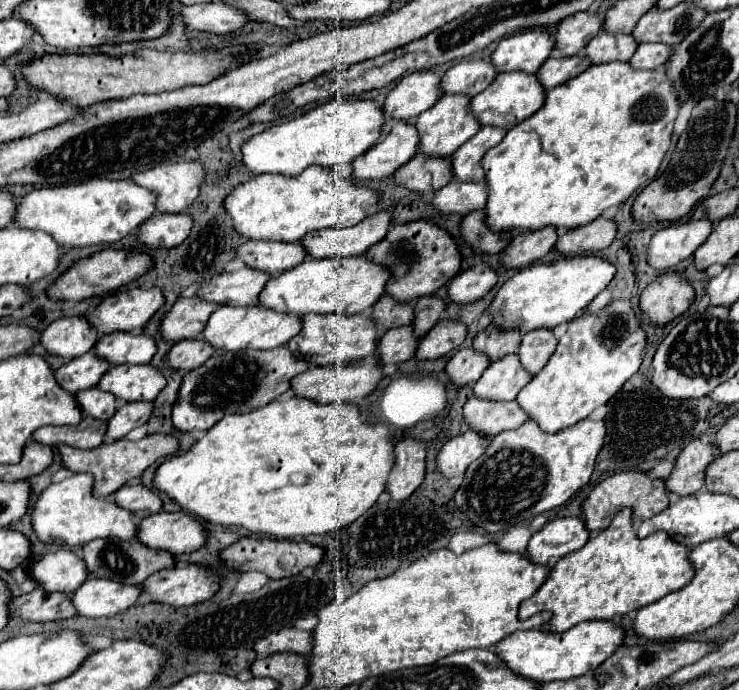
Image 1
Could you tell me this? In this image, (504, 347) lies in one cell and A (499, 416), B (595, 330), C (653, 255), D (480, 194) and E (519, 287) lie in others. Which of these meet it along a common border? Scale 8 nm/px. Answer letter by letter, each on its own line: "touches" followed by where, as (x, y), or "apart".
A: apart
B: apart
C: apart
D: apart
E: touches (506, 330)

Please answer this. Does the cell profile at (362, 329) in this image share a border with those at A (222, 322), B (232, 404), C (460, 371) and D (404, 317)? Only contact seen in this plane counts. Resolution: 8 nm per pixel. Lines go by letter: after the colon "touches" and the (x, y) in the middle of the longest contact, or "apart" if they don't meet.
A: touches (297, 333)
B: touches (296, 356)
C: apart
D: touches (374, 322)

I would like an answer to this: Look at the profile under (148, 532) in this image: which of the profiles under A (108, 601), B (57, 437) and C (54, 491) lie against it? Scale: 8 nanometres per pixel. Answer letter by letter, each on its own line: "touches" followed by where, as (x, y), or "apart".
A: apart
B: apart
C: touches (136, 528)

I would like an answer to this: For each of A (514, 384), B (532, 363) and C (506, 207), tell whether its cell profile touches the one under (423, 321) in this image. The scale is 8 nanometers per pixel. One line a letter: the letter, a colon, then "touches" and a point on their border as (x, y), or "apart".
A: apart
B: apart
C: apart

